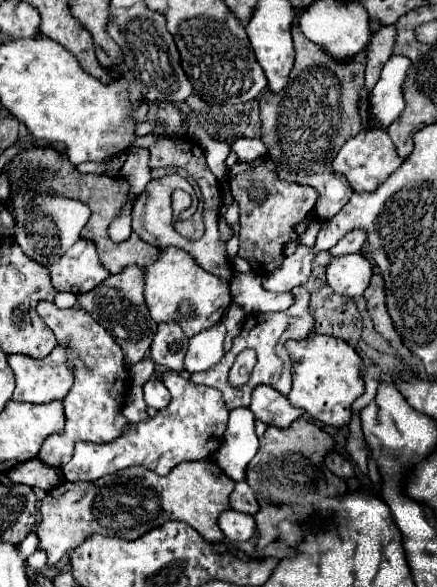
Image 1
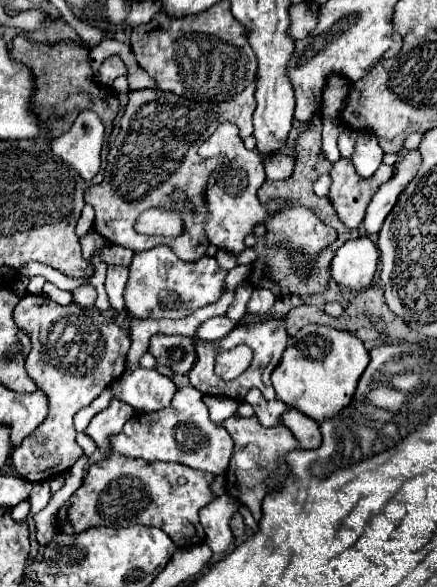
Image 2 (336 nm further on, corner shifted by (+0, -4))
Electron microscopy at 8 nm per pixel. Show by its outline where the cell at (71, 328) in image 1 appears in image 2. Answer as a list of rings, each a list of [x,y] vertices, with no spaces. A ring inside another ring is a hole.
[[[26,295],[14,309],[14,319],[20,329],[24,329],[32,339],[32,351],[26,359],[26,371],[48,395],[50,411],[42,425],[38,425],[18,447],[12,451],[12,463],[20,477],[38,483],[62,475],[68,471],[78,457],[82,457],[82,447],[76,443],[74,415],[92,403],[94,397],[102,393],[112,381],[116,381],[126,367],[126,353],[130,349],[130,337],[124,329],[116,325],[116,321],[98,311],[96,307],[80,307],[70,303],[66,307],[56,305],[42,295]],[[78,355],[88,355],[96,359],[94,367],[86,373],[72,373],[70,361],[78,359]]]

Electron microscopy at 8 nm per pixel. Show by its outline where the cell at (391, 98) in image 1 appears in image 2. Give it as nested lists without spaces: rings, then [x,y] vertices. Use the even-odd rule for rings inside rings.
[[[368,129],[358,131],[358,139],[356,139],[354,155],[352,155],[352,163],[358,175],[360,177],[374,175],[374,171],[382,163],[382,157],[384,157],[384,151],[378,145],[378,137],[374,137],[374,133],[370,133]]]

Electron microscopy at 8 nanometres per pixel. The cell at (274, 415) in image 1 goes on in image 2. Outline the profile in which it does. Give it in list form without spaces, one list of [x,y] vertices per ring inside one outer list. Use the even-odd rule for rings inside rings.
[[[250,389],[250,393],[244,397],[244,401],[248,401],[254,407],[254,413],[258,417],[258,421],[264,427],[274,427],[274,425],[282,425],[282,413],[288,409],[286,403],[282,401],[268,401],[262,397],[262,393],[258,389]]]

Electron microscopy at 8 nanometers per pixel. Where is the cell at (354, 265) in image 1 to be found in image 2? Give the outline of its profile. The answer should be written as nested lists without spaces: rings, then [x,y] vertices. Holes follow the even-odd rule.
[[[370,237],[348,241],[332,261],[332,279],[338,285],[360,291],[370,287],[378,267],[378,249]]]

